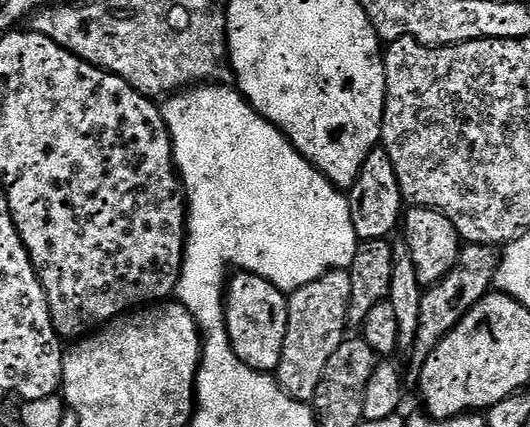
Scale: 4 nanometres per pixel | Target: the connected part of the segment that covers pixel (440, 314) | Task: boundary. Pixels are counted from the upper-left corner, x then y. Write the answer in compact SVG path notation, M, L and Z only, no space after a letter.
M469 242L460 251L460 261L440 282L424 290L421 303L421 315L418 318L418 332L413 346L412 368L405 371L407 385L417 385L420 369L434 348L454 327L487 295L495 283L499 253L482 242Z

